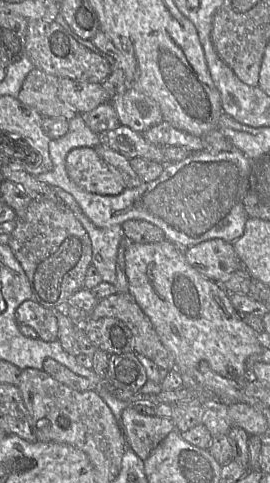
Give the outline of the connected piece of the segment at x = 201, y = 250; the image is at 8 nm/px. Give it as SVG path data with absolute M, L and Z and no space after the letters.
M211 239L184 250L186 261L203 277L218 281L241 265L232 243Z

